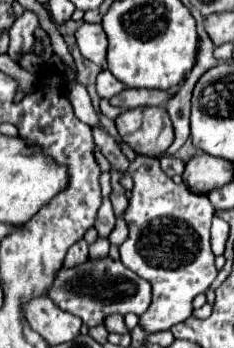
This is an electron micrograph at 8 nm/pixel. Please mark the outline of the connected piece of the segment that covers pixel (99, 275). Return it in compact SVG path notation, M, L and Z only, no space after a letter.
M109 257L103 261L89 259L79 267L61 269L47 297L51 297L63 311L81 317L83 323L93 327L103 323L103 319L111 313L143 315L151 305L151 285L137 273L127 269L121 261L113 261Z

